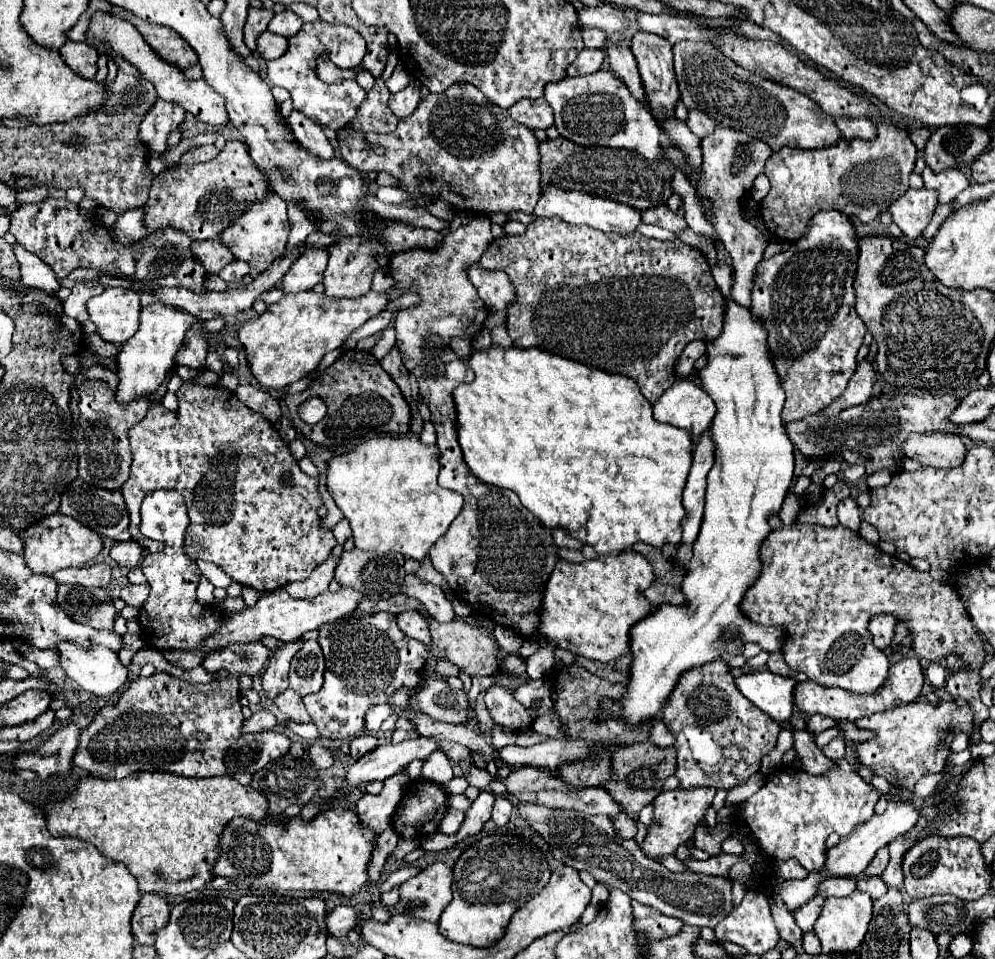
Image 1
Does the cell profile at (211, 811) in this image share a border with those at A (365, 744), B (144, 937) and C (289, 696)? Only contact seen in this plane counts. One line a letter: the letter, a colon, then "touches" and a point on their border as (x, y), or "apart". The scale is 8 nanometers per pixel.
A: apart
B: touches (156, 893)
C: apart

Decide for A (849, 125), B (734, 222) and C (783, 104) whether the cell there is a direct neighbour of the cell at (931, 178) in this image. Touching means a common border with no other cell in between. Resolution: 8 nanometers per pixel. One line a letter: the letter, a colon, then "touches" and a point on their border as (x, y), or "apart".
A: apart
B: apart
C: apart

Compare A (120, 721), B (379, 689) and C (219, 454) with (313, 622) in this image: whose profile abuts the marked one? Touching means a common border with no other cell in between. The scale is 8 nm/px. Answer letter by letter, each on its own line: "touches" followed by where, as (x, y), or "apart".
A: touches (232, 643)
B: touches (335, 620)
C: touches (272, 591)

